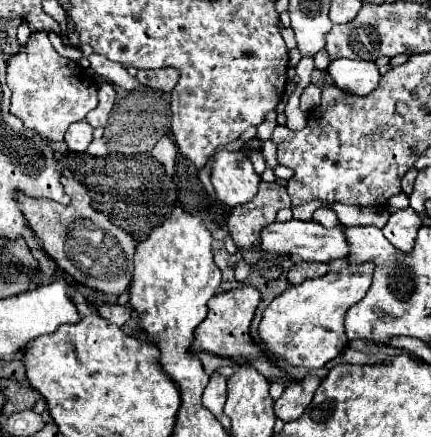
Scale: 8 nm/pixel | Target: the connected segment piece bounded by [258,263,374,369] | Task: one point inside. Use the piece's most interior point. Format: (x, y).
(305, 325)

